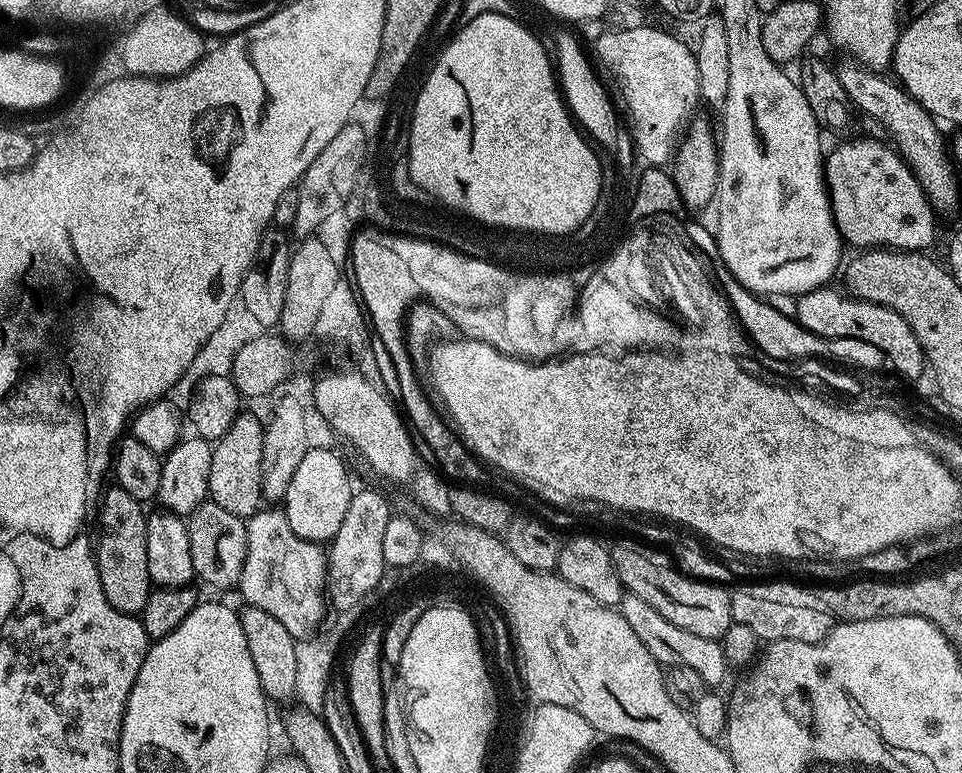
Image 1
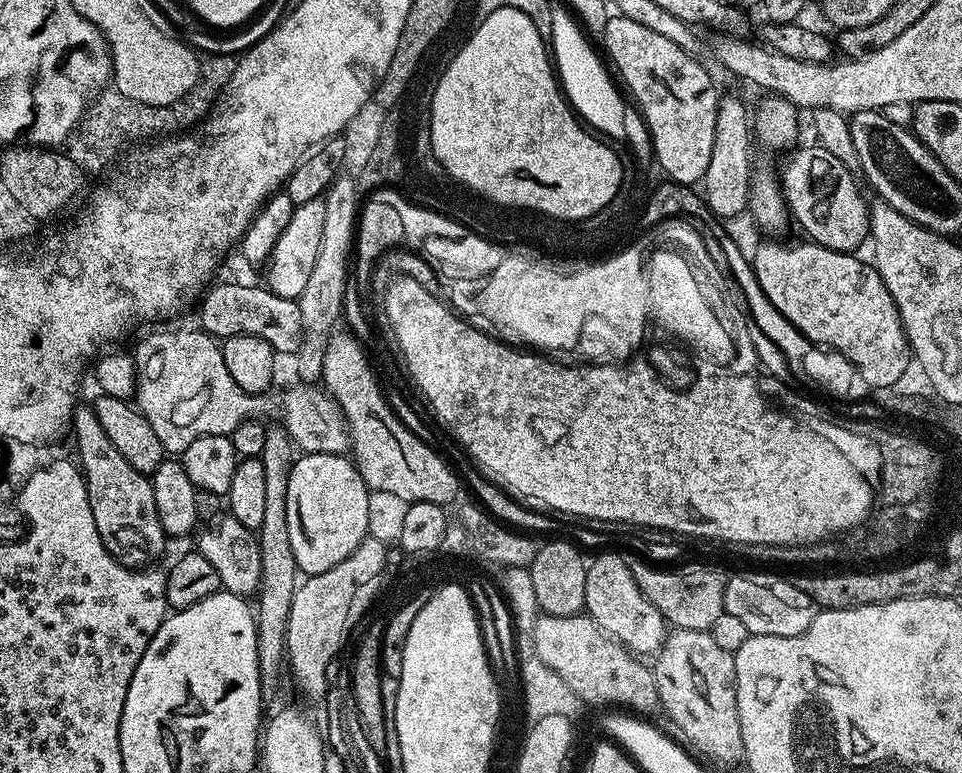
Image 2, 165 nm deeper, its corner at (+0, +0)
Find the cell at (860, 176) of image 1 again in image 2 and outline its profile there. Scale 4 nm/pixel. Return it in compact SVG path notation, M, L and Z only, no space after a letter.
M819 146L799 148L791 153L793 156L784 164L784 173L778 176L791 219L800 223L801 230L808 235L805 237L811 243L821 244L835 252L855 253L856 247L870 236L869 201L864 200L860 193L857 177L828 150Z

